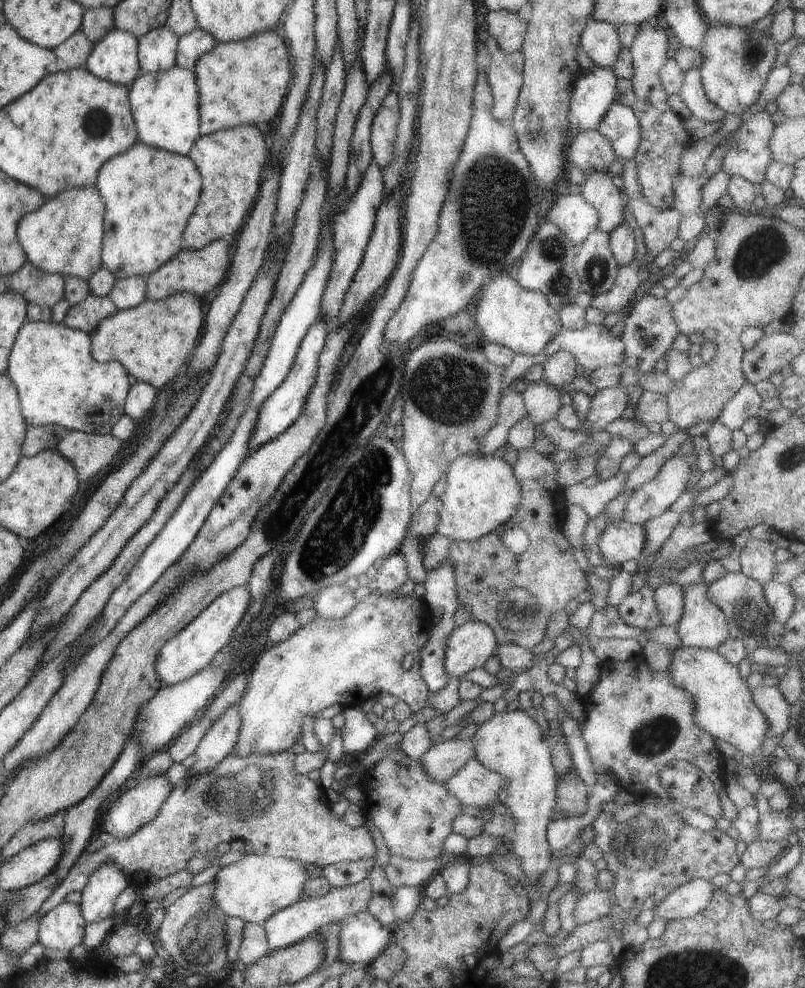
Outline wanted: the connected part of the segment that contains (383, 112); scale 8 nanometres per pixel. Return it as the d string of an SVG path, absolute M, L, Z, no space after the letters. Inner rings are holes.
M390 91L374 117L370 135L373 161L382 170L388 167L394 158L394 145L400 117L399 96L396 92Z

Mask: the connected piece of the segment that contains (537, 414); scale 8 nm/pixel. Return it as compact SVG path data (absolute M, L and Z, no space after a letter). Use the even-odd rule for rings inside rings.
M546 380L537 383L527 382L523 399L527 408L527 420L535 426L544 424L548 420L556 419L560 410L561 395L558 388Z

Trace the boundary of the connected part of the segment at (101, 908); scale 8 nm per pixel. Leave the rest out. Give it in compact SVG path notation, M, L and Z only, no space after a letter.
M114 863L101 864L81 889L80 907L85 921L89 924L110 918L114 900L126 886L128 878L123 869Z

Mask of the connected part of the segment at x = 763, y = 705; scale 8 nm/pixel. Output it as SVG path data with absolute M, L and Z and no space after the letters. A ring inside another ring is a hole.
M772 677L761 686L751 690L754 704L763 712L768 721L767 737L784 734L789 725L789 702L777 687L780 679Z

